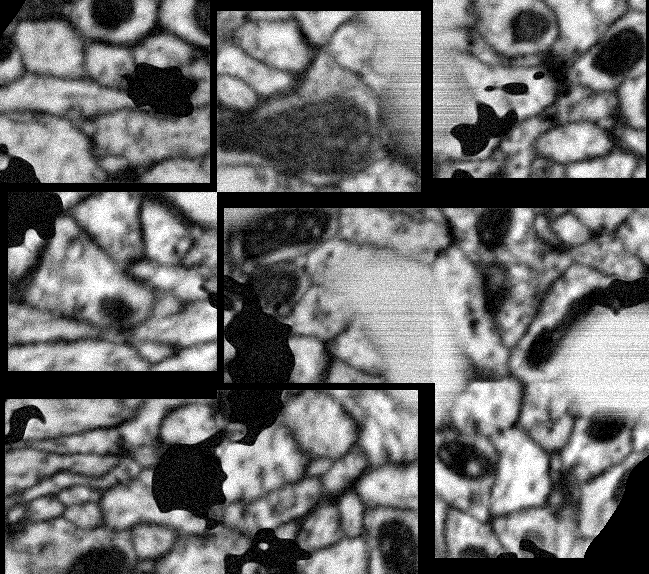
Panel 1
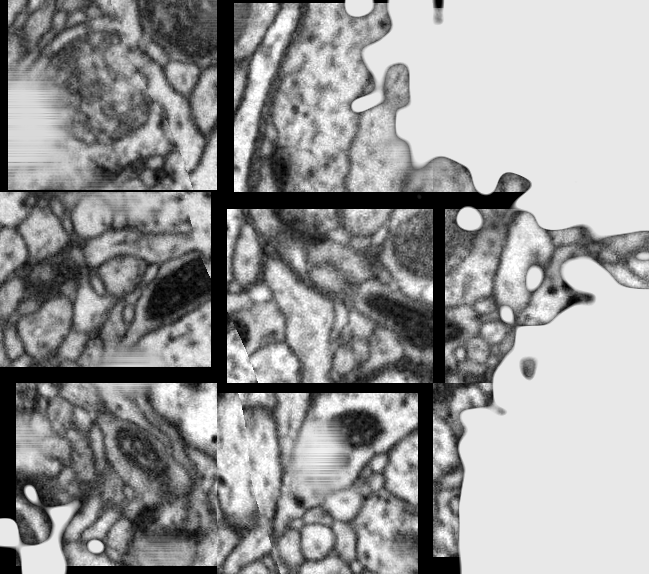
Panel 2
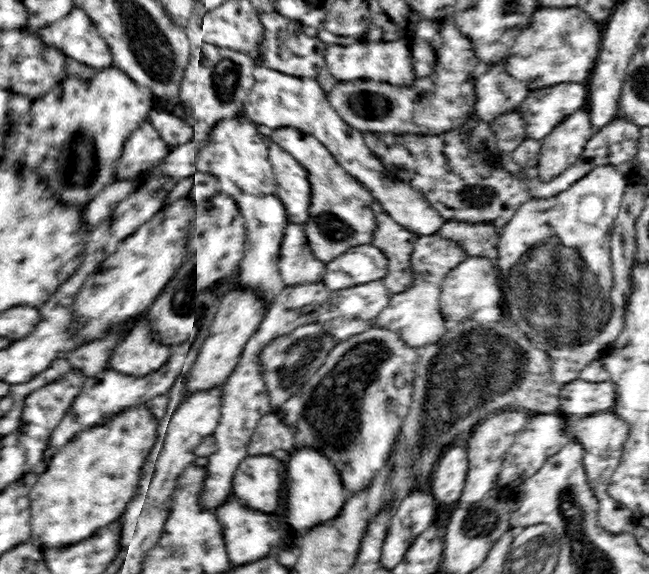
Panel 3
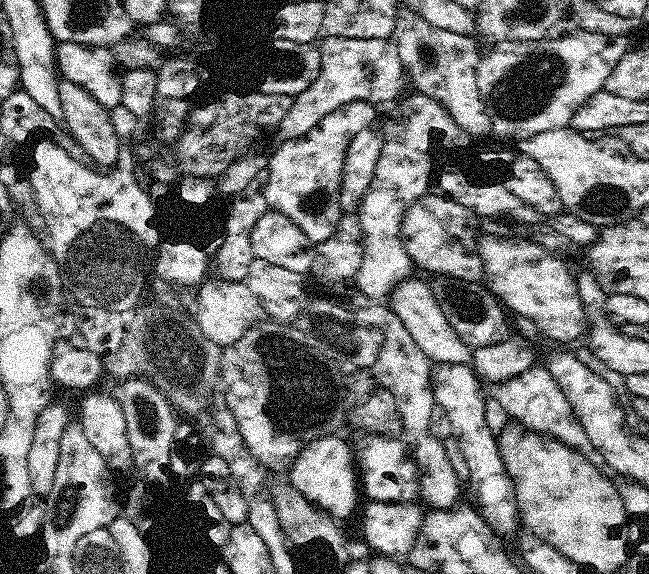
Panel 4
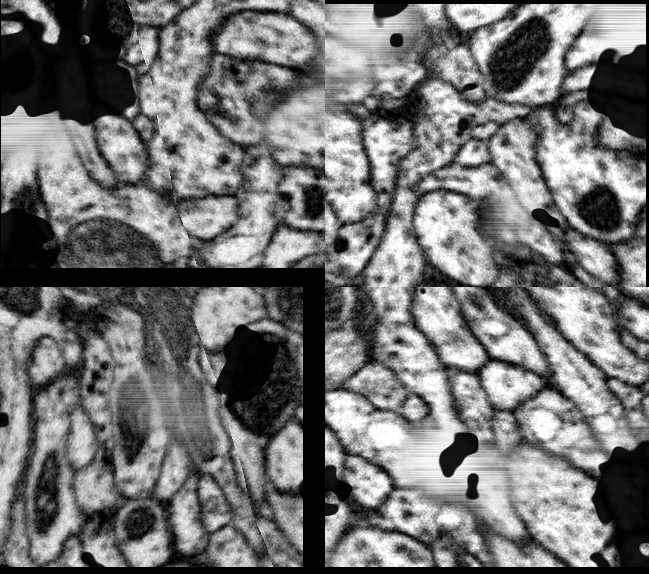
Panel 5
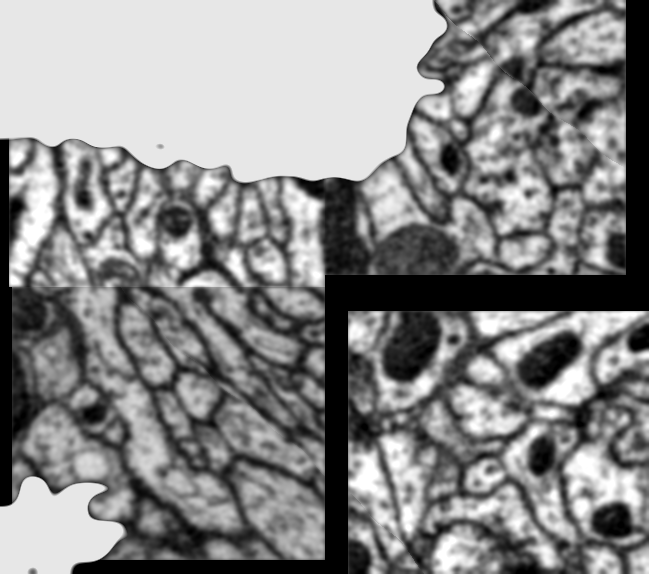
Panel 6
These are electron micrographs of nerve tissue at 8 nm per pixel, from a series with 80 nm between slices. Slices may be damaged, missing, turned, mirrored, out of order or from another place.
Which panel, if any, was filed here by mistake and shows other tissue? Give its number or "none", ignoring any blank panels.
2

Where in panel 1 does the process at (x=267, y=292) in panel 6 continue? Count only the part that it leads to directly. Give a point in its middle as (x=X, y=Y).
(x=150, y=540)

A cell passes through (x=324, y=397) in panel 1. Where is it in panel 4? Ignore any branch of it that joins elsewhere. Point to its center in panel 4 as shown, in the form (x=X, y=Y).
(x=439, y=230)

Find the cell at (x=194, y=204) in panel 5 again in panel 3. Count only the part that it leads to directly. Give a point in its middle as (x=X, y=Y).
(x=469, y=286)

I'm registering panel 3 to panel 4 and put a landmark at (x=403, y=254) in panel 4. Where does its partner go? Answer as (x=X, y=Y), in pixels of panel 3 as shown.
(x=238, y=268)

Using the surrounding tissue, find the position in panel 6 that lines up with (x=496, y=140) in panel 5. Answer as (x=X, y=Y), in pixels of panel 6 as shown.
(x=514, y=455)

